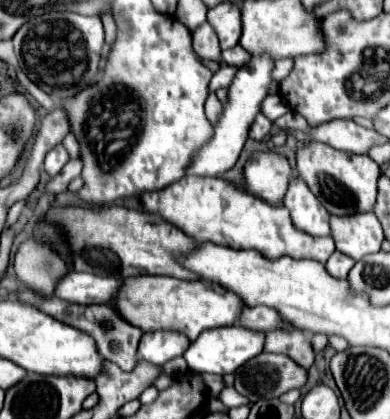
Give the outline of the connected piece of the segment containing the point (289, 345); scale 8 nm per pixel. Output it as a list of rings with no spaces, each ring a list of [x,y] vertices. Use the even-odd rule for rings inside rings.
[[[274,329],[272,333],[266,333],[264,351],[288,355],[304,369],[308,369],[314,363],[314,351],[310,345],[310,337],[306,337],[302,331]]]

